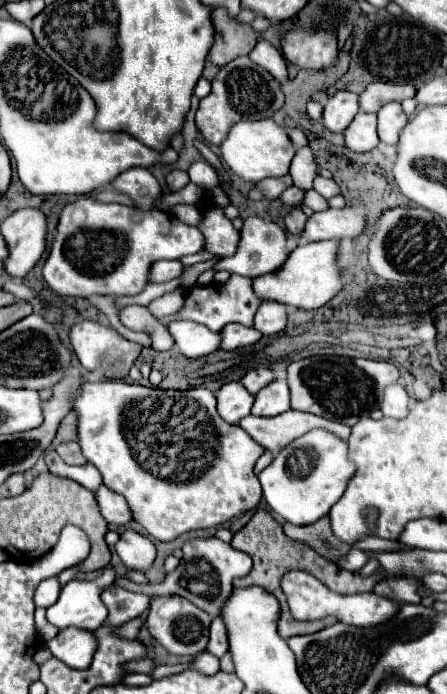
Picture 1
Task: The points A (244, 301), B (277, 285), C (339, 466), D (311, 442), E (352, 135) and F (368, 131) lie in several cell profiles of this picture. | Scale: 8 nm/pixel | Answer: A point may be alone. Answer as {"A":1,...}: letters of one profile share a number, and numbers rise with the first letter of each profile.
{"A":1,"B":2,"C":3,"D":3,"E":4,"F":4}

